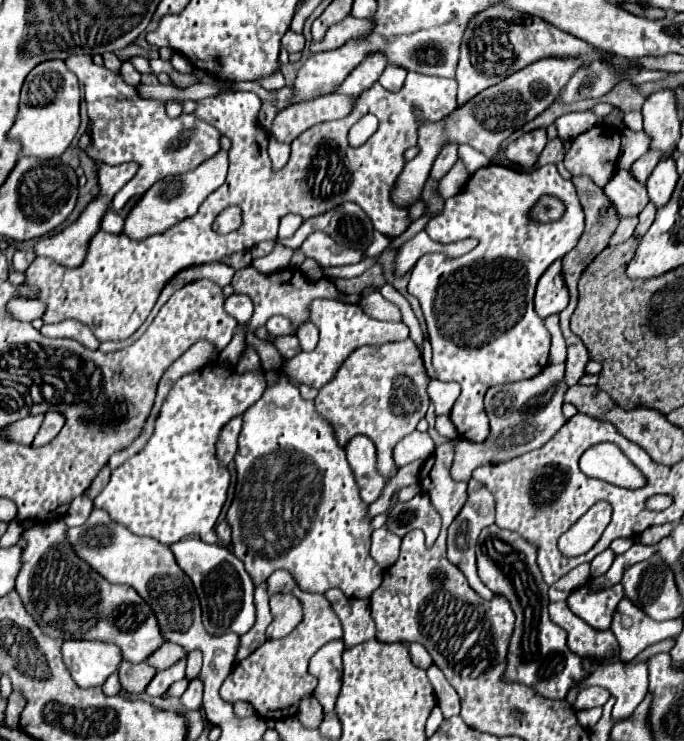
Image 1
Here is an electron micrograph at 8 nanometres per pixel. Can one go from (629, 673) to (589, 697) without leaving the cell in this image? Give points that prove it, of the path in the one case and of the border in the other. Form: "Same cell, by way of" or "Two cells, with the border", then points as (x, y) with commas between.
Two cells, with the border (580, 692), (584, 688), (587, 688), (588, 686), (600, 686), (608, 689), (611, 692), (612, 697)

